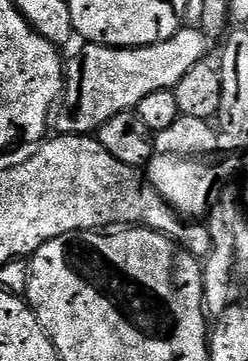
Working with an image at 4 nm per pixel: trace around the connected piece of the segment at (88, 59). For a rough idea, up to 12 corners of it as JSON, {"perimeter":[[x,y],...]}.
{"perimeter":[[182,26],[146,47],[82,46],[51,112],[92,136],[183,81],[209,51]]}

